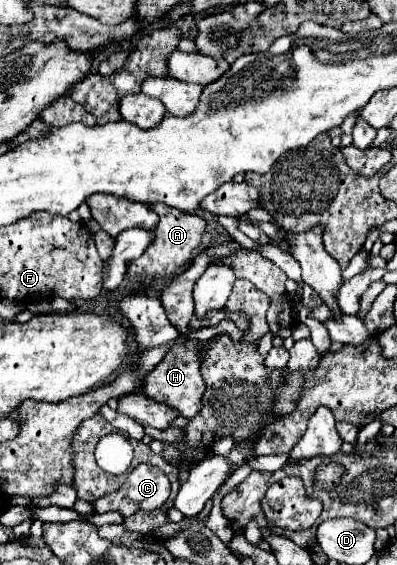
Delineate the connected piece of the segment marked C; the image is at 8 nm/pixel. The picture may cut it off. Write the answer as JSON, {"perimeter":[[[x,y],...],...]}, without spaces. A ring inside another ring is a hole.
{"perimeter":[[[139,464],[133,468],[125,484],[99,500],[93,502],[93,508],[103,512],[119,512],[123,518],[139,510],[153,511],[160,508],[169,498],[171,483],[157,466]]]}

